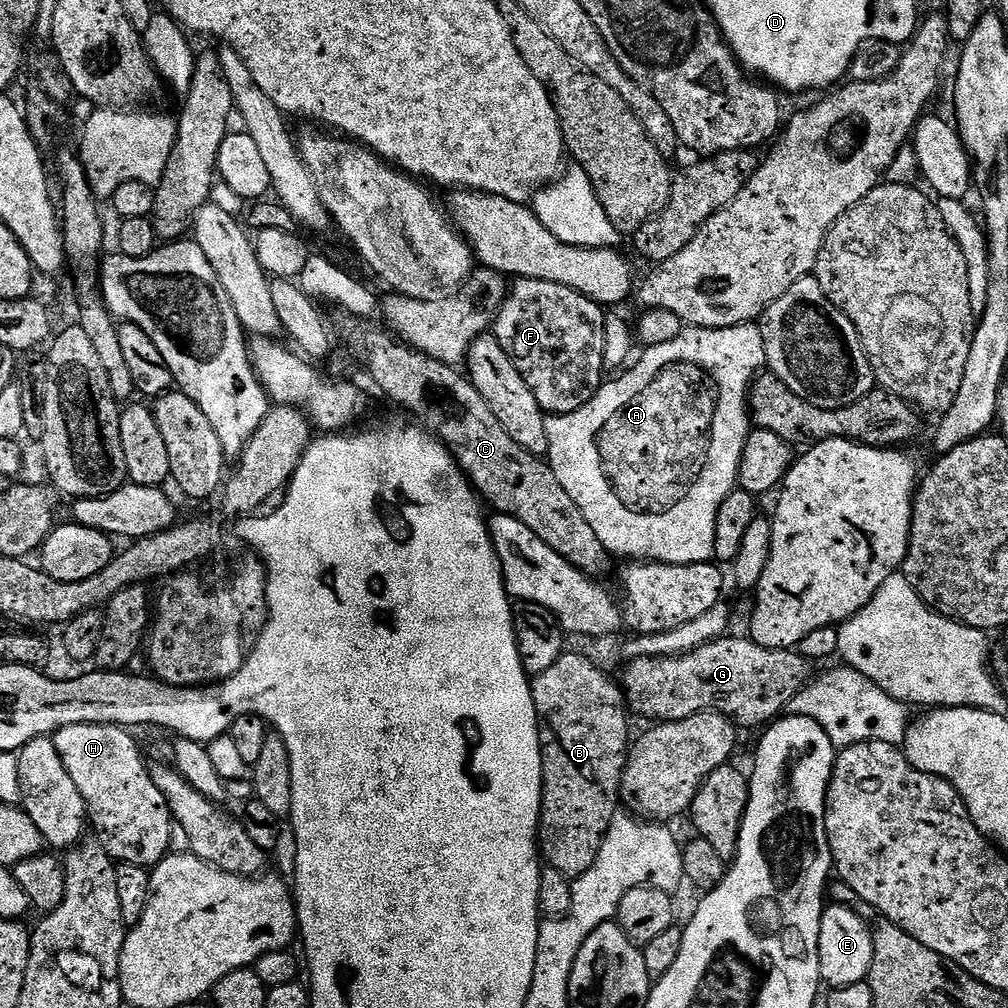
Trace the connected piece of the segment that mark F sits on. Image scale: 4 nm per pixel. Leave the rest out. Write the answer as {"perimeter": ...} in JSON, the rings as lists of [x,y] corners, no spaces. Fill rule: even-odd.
{"perimeter":[[[517,279],[509,287],[508,297],[496,315],[494,335],[496,341],[510,354],[510,362],[518,366],[518,374],[530,386],[534,398],[538,398],[538,406],[546,414],[570,414],[599,390],[605,383],[604,367],[604,317],[605,309],[590,298],[570,290],[570,286],[558,286],[558,282],[542,282],[541,280]]]}

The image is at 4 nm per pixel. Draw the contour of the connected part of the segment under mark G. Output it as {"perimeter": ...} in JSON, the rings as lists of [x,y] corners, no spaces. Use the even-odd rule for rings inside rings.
{"perimeter":[[[725,634],[718,640],[711,640],[702,646],[698,646],[693,652],[685,652],[674,656],[638,656],[627,661],[628,665],[624,668],[624,680],[622,679],[622,691],[626,697],[626,704],[633,713],[637,712],[640,716],[645,716],[648,722],[667,722],[669,720],[685,720],[699,712],[720,712],[723,716],[727,716],[729,720],[737,725],[745,724],[748,728],[759,729],[761,726],[767,726],[777,719],[787,709],[788,703],[794,698],[794,694],[798,694],[809,683],[808,676],[809,661],[800,655],[799,651],[789,650],[787,648],[767,648],[766,646],[758,646],[750,638],[739,640],[733,634]]]}

